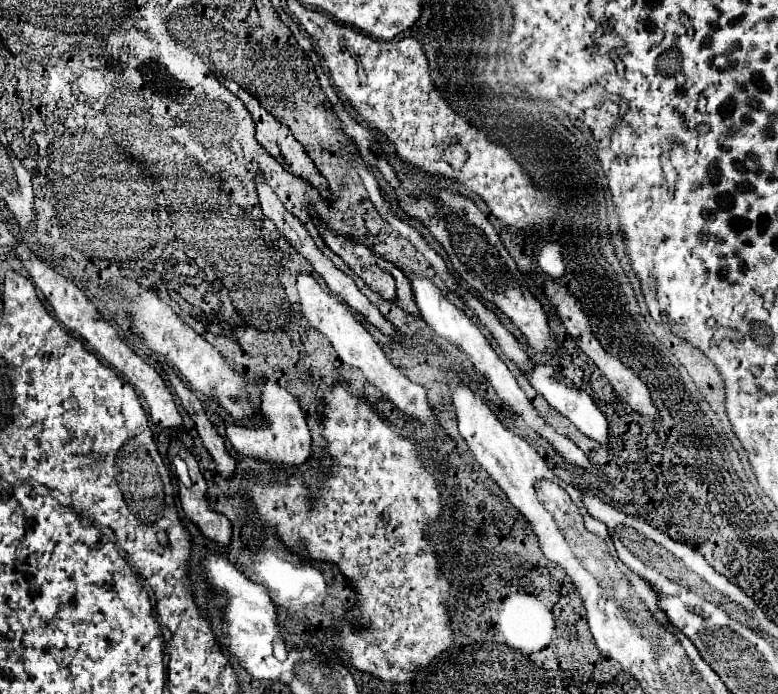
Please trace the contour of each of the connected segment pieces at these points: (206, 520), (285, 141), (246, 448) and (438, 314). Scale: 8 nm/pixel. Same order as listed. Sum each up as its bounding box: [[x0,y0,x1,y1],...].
[[168,437,230,545],[246,99,328,197],[226,377,310,465],[404,271,602,475]]

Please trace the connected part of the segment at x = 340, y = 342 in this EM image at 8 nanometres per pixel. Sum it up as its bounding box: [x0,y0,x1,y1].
[298,273,436,427]

